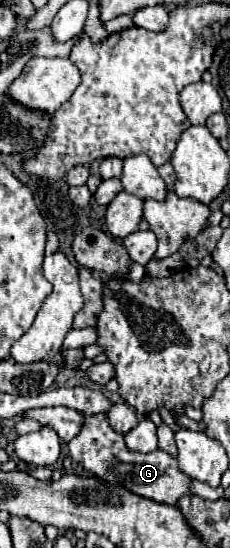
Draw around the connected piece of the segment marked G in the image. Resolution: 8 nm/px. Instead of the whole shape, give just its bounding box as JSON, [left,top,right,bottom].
[68,413,190,505]

